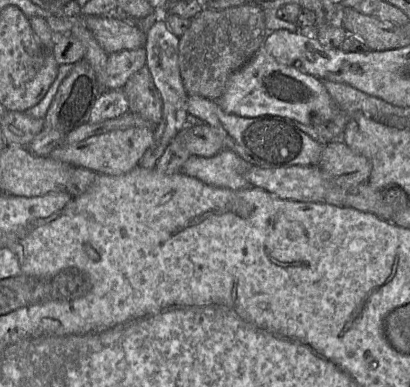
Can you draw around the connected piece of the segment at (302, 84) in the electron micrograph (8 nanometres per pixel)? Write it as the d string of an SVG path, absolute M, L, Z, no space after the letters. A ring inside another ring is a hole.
M263 44L248 63L229 77L224 93L216 101L225 112L241 117L280 116L309 126L329 122L339 112L336 103L330 96L322 80L294 67L279 64L263 48Z

